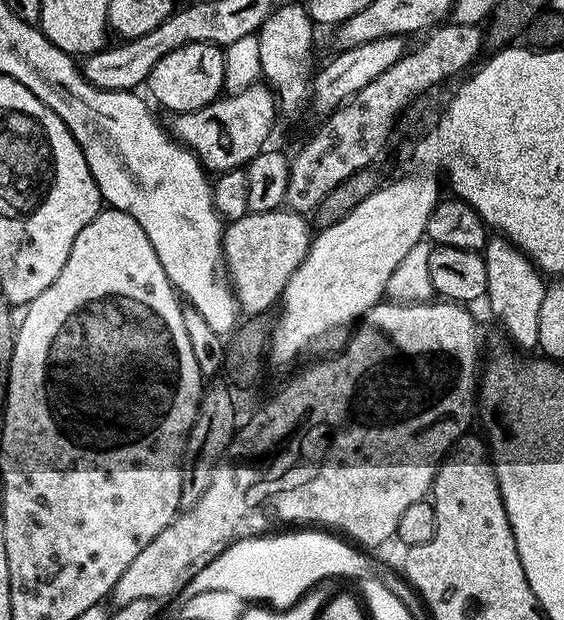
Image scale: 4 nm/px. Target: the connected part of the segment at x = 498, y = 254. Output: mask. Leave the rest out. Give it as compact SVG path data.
M499 234L493 235L484 245L482 255L486 262L486 305L504 327L505 334L518 347L535 349L538 345L538 310L542 310L545 277L523 250Z

